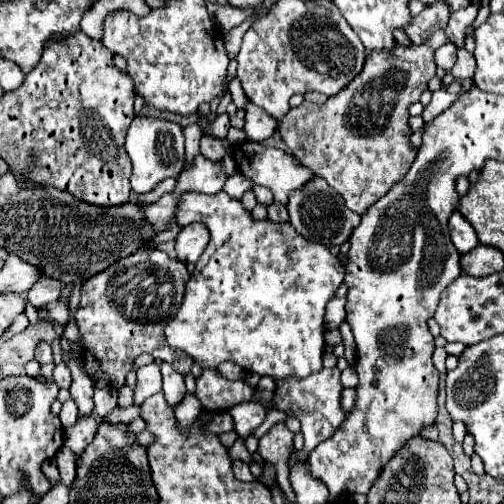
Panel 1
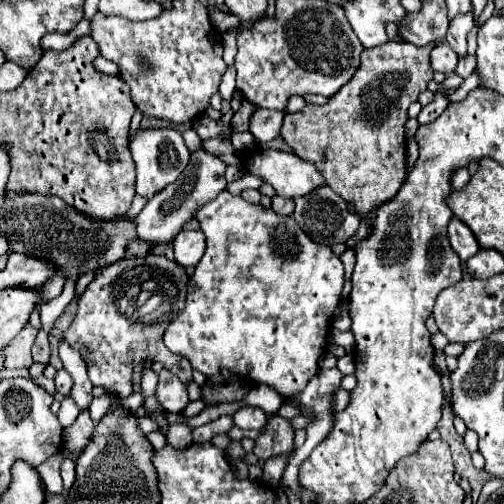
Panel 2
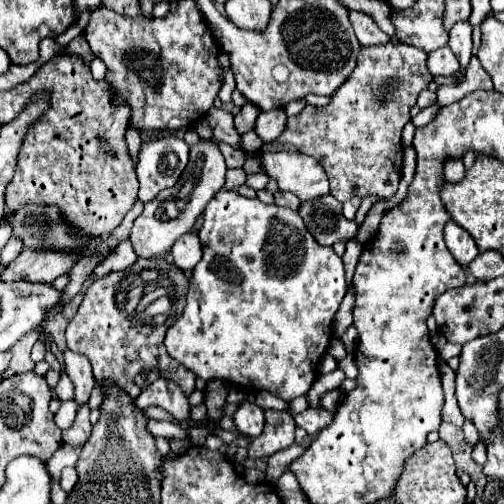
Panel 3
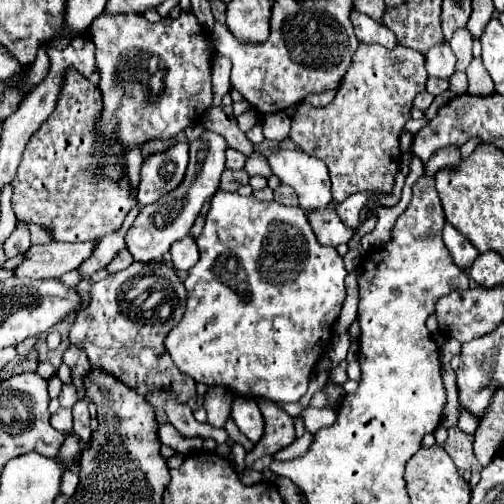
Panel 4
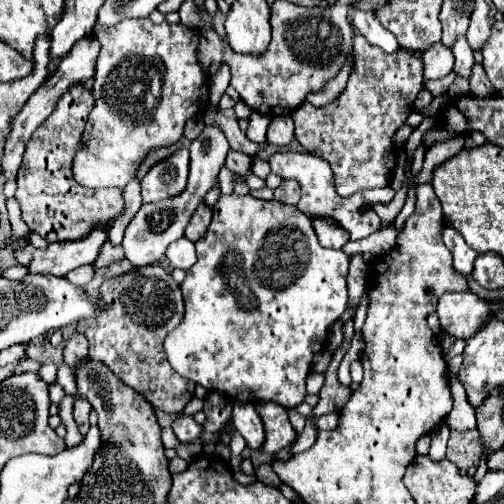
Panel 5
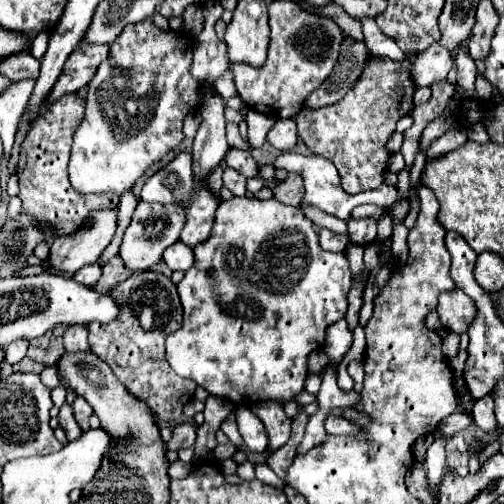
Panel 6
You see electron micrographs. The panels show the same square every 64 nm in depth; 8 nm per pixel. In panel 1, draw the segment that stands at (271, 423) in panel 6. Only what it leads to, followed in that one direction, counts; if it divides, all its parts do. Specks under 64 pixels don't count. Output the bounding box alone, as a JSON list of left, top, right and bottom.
[258,422,294,484]

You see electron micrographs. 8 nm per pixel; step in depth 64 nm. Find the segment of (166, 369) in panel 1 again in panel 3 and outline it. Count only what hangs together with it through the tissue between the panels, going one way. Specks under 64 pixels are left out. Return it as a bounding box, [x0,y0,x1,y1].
[134,376,190,420]

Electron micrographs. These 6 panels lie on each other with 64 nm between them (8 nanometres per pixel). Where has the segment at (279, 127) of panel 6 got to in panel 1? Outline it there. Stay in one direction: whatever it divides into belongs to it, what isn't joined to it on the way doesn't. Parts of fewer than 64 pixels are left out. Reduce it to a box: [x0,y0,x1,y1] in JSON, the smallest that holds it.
[244,102,276,142]

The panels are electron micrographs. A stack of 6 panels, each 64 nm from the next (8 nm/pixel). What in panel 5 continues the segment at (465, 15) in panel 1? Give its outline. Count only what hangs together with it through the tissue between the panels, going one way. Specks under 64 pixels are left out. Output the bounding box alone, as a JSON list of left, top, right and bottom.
[452,36,474,78]

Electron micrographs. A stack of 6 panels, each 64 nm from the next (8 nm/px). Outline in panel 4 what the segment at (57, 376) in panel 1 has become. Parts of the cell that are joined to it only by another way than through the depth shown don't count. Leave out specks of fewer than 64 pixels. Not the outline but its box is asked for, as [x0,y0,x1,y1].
[60,384,78,406]

